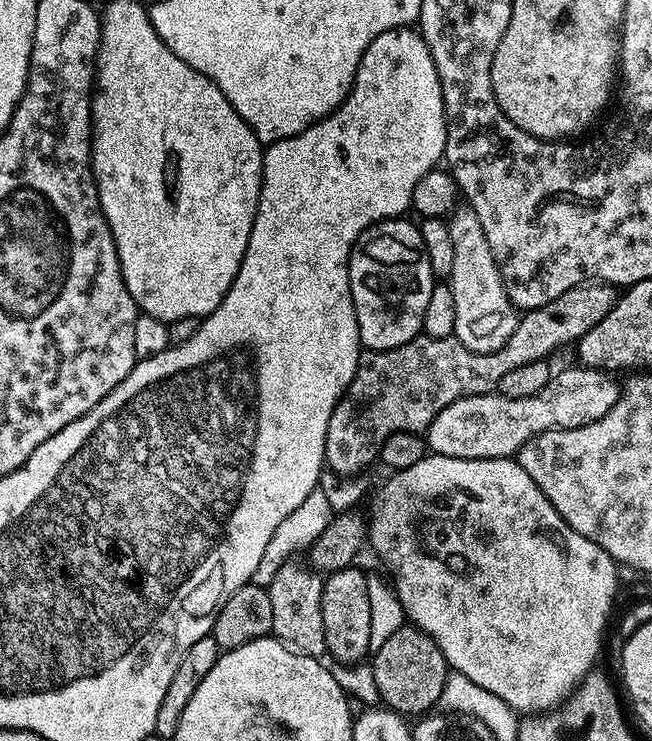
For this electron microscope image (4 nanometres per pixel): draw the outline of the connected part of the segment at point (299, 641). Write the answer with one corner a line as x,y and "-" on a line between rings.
285,562
267,581
270,606
274,609
274,622
271,635
280,643
301,652
303,656
323,657
327,653
326,630
322,630
322,594
324,576
313,572
307,563
291,564

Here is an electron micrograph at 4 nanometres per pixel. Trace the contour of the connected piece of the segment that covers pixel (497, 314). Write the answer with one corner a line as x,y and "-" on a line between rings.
467,206
457,207
447,221
450,238
454,242
454,270
450,277
450,287
454,294
454,314
456,315
455,339
461,340
465,346
475,352
493,352
498,350
514,334
514,322
520,321
518,309
506,292
504,279
498,270
498,262
494,262
494,250
490,250
490,242
486,242
486,230
482,230
482,222
478,222
478,214

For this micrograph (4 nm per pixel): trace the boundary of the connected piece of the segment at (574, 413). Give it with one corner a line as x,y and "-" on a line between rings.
564,368
530,398
506,398
499,394
467,396
450,402
426,429
429,453
467,460
512,458
526,442
555,428
577,428
602,418
618,402
621,381
599,368

